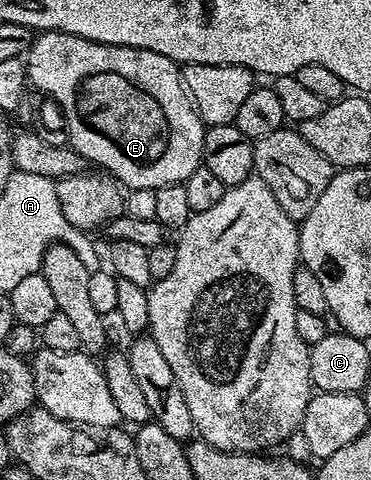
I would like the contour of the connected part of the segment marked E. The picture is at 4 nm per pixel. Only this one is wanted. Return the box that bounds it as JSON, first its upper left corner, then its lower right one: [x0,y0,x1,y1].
[24,31,207,190]

